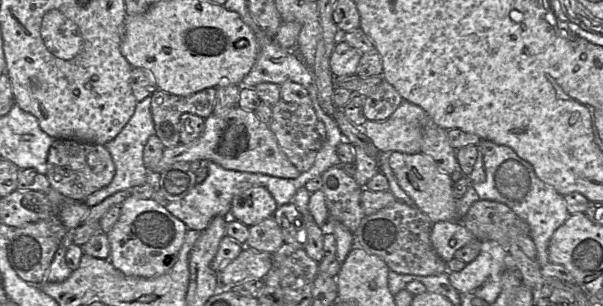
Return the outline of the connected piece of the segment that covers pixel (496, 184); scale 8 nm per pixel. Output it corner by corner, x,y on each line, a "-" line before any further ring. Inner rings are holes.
481,140
477,147
477,161
472,173
467,176
470,186
465,195
457,200
457,221
462,221
470,207
480,199
503,203
529,224
538,262
541,267
546,265
549,263
551,237
570,216
565,197
539,179
532,165
520,158
512,148
488,140

